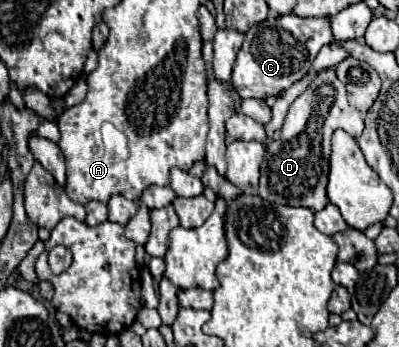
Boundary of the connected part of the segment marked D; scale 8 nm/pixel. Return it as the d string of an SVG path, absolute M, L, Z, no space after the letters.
M326 68L318 72L310 86L292 102L278 142L274 140L268 144L262 162L258 196L282 206L304 206L310 210L322 210L328 204L326 184L330 138L338 128L358 138L364 130L364 120L362 114L348 104L346 88L338 80L336 70Z

